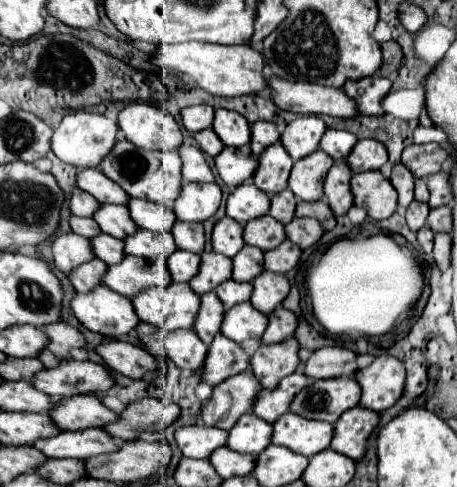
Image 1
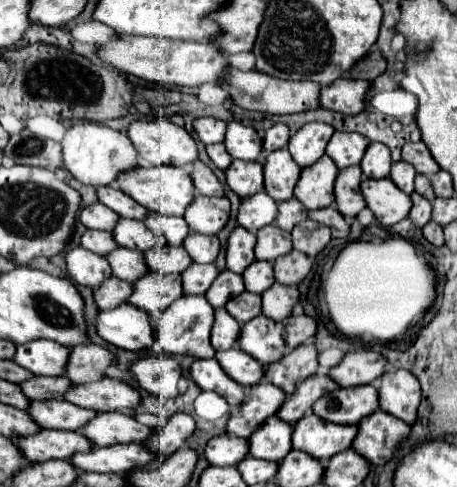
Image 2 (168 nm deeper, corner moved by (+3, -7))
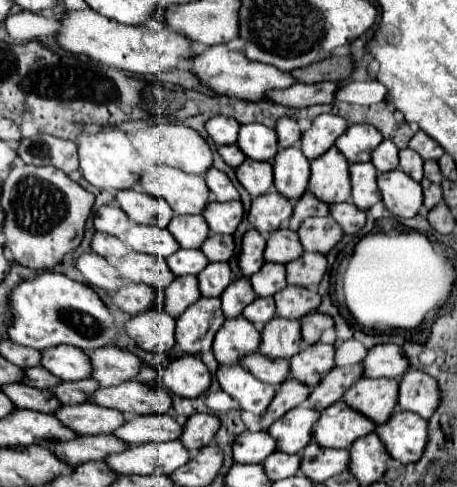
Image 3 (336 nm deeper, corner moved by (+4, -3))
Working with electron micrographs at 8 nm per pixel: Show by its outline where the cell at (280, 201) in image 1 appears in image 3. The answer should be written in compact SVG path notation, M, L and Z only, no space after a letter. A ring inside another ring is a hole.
M305 193L301 197L301 201L295 205L293 209L293 215L291 215L291 221L289 221L289 229L297 231L299 225L307 219L307 217L315 217L315 215L327 215L329 213L329 205L321 203L313 193Z

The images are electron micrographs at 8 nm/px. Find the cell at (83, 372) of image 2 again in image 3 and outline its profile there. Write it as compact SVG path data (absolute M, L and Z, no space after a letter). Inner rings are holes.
M113 345L95 349L91 353L91 359L93 359L93 367L95 367L93 379L97 379L103 387L131 381L145 367L145 363L137 355L133 355L127 349L113 347Z

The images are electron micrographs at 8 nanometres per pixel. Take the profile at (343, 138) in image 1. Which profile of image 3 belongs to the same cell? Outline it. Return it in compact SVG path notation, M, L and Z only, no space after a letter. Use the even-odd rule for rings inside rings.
M351 125L335 145L349 163L365 163L371 159L371 151L381 141L383 135L373 125Z

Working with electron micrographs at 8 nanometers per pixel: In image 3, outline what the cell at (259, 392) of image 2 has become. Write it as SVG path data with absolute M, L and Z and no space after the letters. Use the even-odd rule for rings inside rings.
M289 377L289 379L281 385L281 389L277 391L273 403L269 405L269 411L261 417L263 427L269 427L269 425L275 423L279 417L283 417L289 409L293 409L293 407L301 405L303 401L307 401L309 391L311 391L311 389L309 389L305 383L297 381L295 377Z

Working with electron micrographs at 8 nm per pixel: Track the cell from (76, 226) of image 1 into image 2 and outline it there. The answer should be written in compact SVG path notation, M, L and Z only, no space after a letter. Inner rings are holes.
M88 229L88 231L82 235L80 245L82 245L84 249L90 249L90 251L96 253L96 255L108 255L112 249L118 247L108 231L94 231L94 229Z

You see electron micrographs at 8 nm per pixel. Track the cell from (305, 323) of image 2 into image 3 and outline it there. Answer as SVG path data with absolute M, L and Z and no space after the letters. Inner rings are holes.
M313 311L313 313L309 313L309 315L305 315L301 319L301 325L303 325L303 329L301 329L301 333L303 333L303 345L315 345L319 341L321 333L325 329L333 327L335 321L333 321L333 317L325 315L325 313Z

